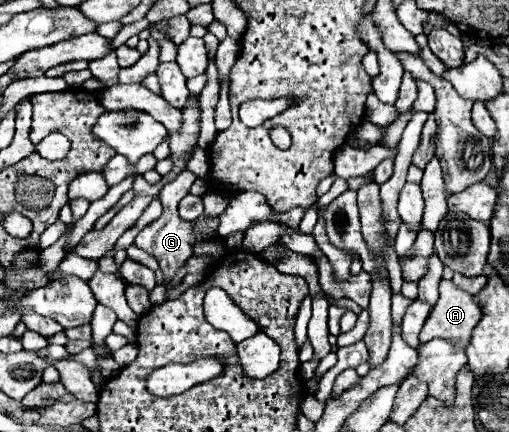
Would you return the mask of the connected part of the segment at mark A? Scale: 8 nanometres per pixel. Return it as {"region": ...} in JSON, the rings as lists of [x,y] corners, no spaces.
{"region":[[[441,280],[439,302],[431,310],[421,330],[421,344],[433,338],[449,338],[457,342],[469,342],[473,328],[479,324],[483,308],[475,302],[475,296],[457,288],[453,280]]]}

